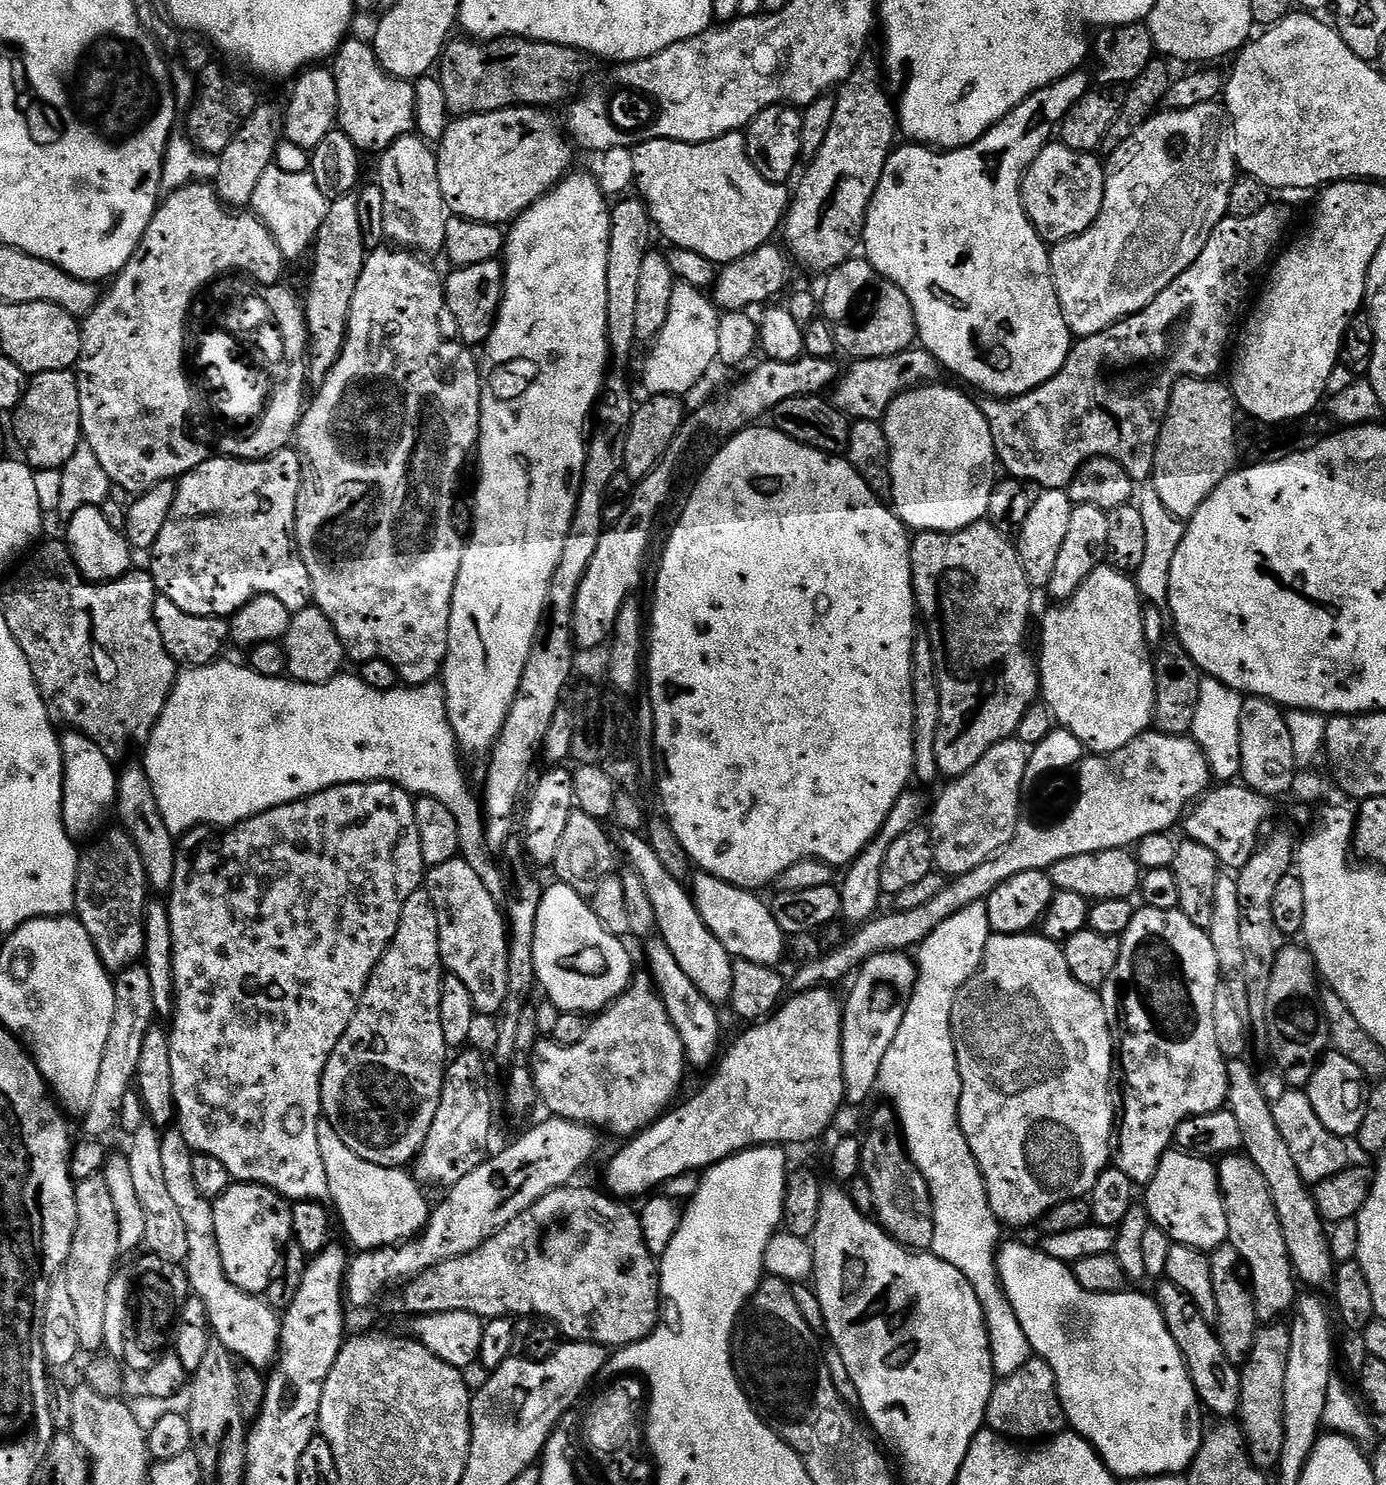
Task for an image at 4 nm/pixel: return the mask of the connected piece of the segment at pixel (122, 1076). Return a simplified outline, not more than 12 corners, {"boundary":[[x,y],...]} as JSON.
{"boundary":[[150,974],[114,980],[114,1022],[85,1137],[117,1131],[156,1019]]}

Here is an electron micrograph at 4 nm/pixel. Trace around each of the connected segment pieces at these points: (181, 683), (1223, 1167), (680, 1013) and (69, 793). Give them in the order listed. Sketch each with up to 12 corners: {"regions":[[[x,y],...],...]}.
{"regions":[[[185,667],[146,745],[174,837],[388,780],[487,851],[439,683]],[[1243,1154],[1218,1171],[1228,1243],[1248,1264],[1256,1317],[1298,1299],[1278,1210]],[[659,938],[646,971],[682,1038],[684,1059],[711,1069],[720,1016]],[[81,732],[63,733],[62,818],[74,842],[105,831],[117,769]]]}

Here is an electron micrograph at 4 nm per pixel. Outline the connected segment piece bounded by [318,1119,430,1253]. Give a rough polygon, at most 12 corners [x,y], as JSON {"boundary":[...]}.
{"boundary":[[325,1119],[331,1207],[357,1253],[428,1225],[415,1175],[358,1158]]}

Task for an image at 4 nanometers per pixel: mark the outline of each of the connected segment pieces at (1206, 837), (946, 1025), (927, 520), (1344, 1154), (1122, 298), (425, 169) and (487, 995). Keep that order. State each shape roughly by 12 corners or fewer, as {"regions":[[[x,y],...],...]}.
{"regions":[[[1240,782],[1205,792],[1183,835],[1238,870],[1260,846],[1269,797]],[[981,902],[919,945],[876,1087],[932,1195],[933,1256],[974,1286],[1003,1378],[1034,1353],[996,1275],[1002,1225],[960,1129],[954,998]],[[928,382],[882,423],[905,528],[987,517],[998,461],[984,409]],[[1284,1090],[1274,1122],[1305,1184],[1349,1167],[1345,1137],[1314,1114],[1304,1090]],[[1223,103],[1160,110],[1050,248],[1073,337],[1144,311],[1238,179]],[[394,141],[379,160],[385,237],[443,253],[449,213],[433,145]],[[471,862],[427,869],[445,973],[481,1017],[508,993],[508,922]]]}

